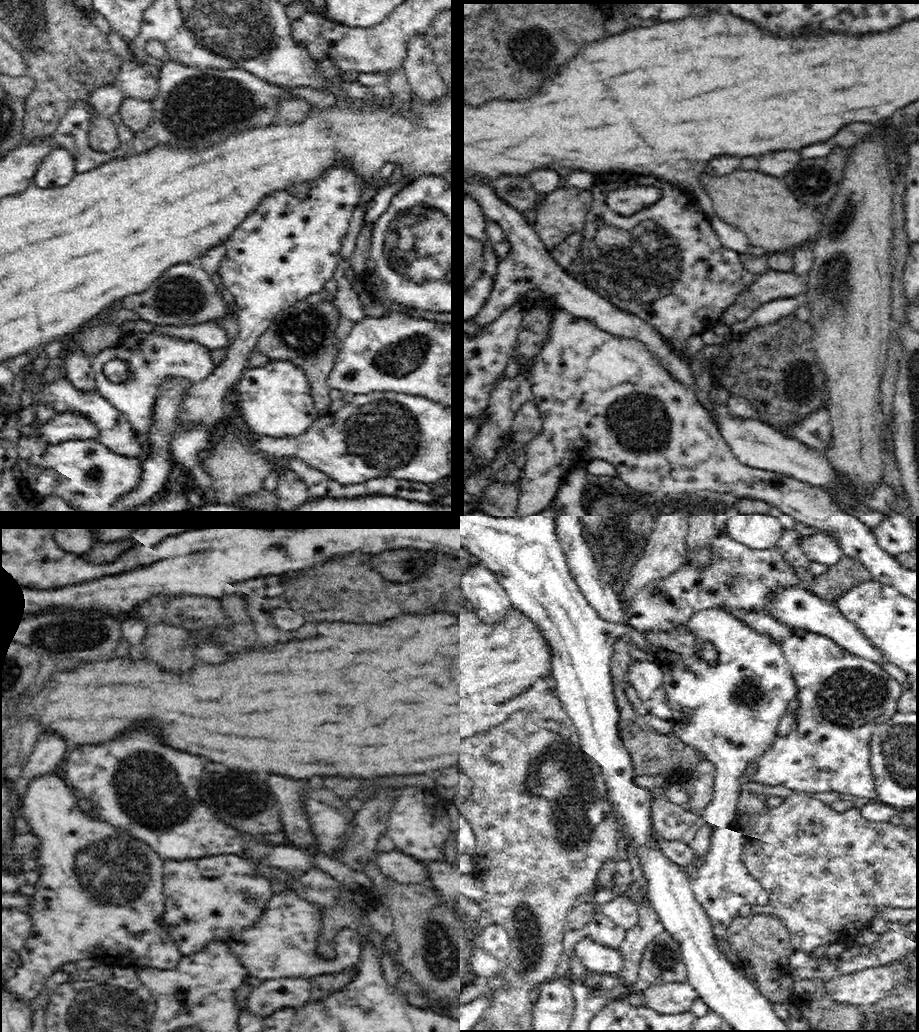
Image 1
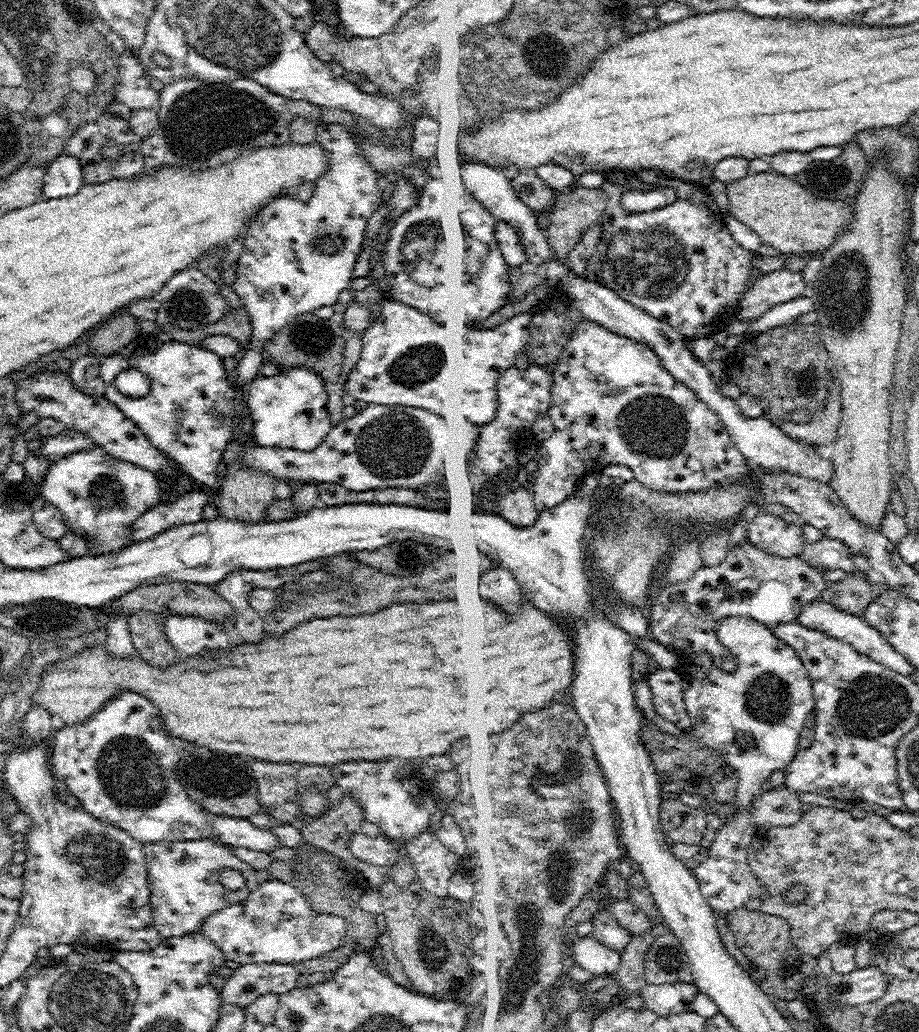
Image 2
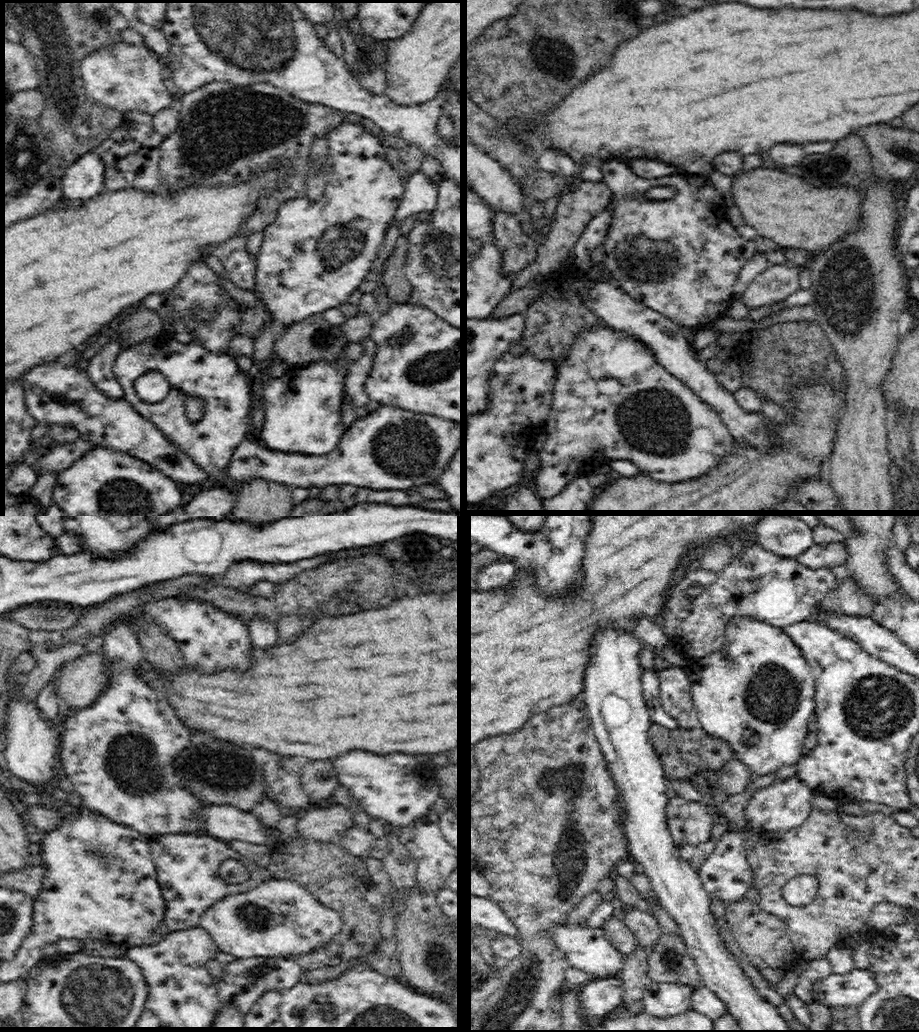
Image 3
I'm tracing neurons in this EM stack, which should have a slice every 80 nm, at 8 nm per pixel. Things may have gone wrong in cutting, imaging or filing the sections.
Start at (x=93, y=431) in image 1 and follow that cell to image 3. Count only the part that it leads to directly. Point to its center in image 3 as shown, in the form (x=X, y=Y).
(x=58, y=459)

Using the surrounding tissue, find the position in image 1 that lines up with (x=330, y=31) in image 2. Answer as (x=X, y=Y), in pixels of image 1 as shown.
(x=324, y=21)

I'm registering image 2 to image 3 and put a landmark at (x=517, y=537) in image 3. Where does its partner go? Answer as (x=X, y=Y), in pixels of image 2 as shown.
(x=514, y=540)

